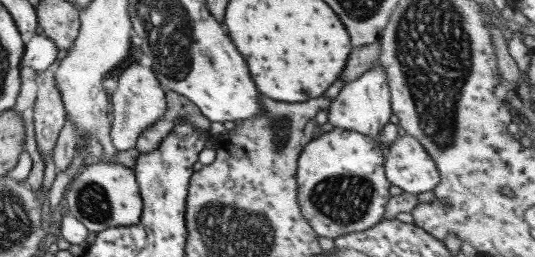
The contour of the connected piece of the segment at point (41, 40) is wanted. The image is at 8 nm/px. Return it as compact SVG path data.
M36 34L25 44L25 52L21 59L21 69L30 68L43 72L49 65L58 60L59 47L56 42L46 34Z

